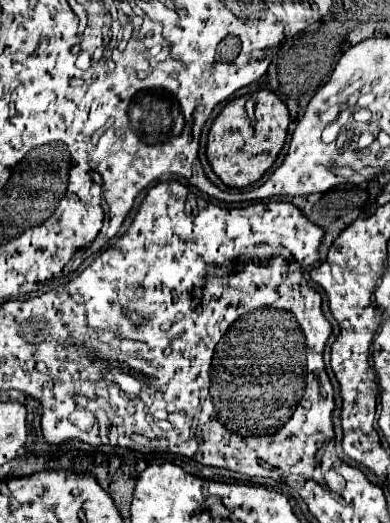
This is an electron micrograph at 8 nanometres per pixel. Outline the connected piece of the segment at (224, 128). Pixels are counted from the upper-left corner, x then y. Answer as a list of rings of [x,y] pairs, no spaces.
[[[262,90],[254,96],[254,112],[256,112],[254,126],[250,126],[250,120],[246,116],[244,108],[246,100],[248,96],[228,102],[208,132],[206,158],[212,170],[216,172],[216,176],[228,188],[246,188],[256,180],[260,180],[266,174],[266,170],[276,162],[288,132],[288,122],[290,122],[288,108],[274,92]]]

